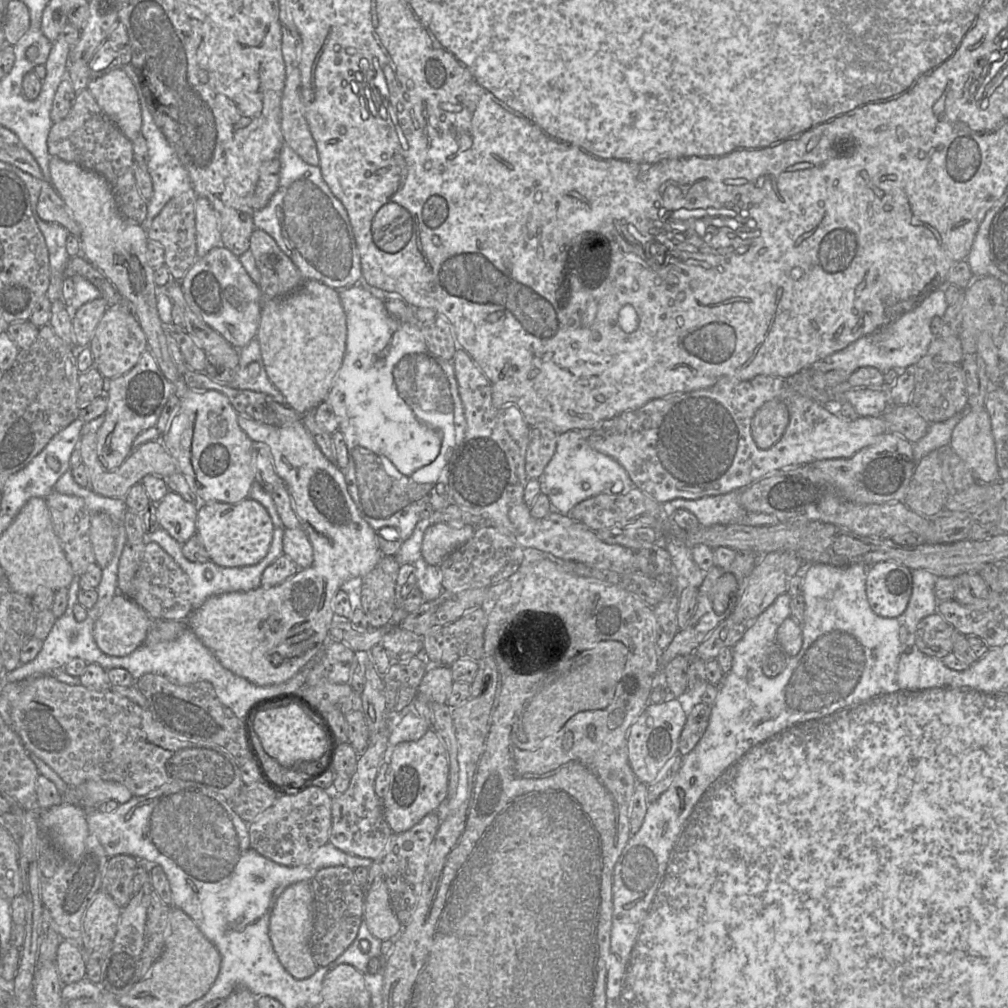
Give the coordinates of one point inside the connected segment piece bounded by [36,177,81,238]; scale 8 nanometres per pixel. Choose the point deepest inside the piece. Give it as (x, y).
(50, 207)

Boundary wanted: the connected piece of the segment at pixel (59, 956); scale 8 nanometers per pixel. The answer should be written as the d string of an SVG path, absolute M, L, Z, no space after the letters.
M62 939L58 945L54 963L63 985L86 977L85 953L73 942Z

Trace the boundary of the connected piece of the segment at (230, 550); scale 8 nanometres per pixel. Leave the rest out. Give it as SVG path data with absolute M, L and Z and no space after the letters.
M250 498L237 503L210 501L197 510L195 535L202 541L209 561L222 567L252 566L261 562L270 549L274 529L265 507Z

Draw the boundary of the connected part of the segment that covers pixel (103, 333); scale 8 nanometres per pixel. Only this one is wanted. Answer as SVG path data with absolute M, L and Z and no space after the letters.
M126 301L123 305L111 305L107 308L95 329L89 348L93 366L105 380L125 375L137 364L142 353L148 349L147 339Z

